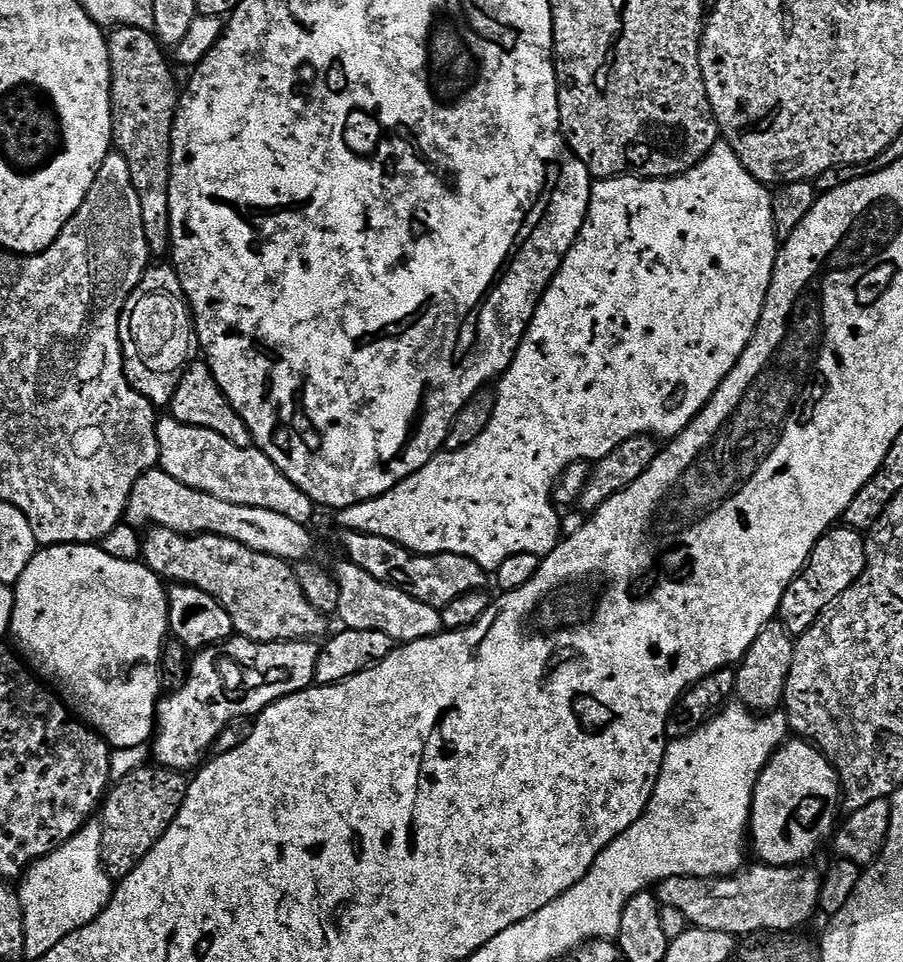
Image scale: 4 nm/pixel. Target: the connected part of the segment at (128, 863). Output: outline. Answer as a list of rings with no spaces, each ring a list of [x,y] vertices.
[[[145,766],[115,781],[102,804],[98,823],[102,830],[100,862],[113,881],[119,882],[139,866],[142,858],[166,834],[188,792],[188,780],[172,768]]]

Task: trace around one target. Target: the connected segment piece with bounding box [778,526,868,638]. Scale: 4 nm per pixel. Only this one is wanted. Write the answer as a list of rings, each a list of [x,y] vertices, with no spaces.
[[[847,526],[829,528],[814,546],[804,569],[790,582],[786,594],[782,594],[779,623],[784,625],[793,638],[799,638],[806,630],[810,630],[810,626],[814,626],[840,599],[841,594],[864,573],[867,561],[866,540],[857,529]]]

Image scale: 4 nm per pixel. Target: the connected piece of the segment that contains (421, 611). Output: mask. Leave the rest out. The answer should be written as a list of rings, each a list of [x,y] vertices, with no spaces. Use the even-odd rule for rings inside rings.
[[[347,562],[334,568],[334,579],[338,586],[338,619],[344,628],[354,630],[382,630],[393,642],[409,644],[422,638],[436,636],[442,630],[440,609],[410,598],[395,586],[386,586],[378,578],[370,578],[366,570]]]

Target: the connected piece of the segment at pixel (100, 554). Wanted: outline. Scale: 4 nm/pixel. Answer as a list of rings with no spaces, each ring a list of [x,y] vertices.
[[[54,544],[41,547],[30,562],[30,566],[26,566],[22,578],[18,578],[18,582],[14,585],[16,601],[12,611],[10,636],[11,639],[16,639],[17,645],[15,644],[15,647],[22,653],[23,659],[30,665],[31,671],[40,678],[44,678],[44,675],[49,672],[57,680],[54,688],[60,699],[68,705],[73,713],[79,714],[83,723],[87,724],[92,731],[97,732],[109,746],[113,749],[145,746],[153,739],[156,731],[156,705],[162,699],[161,656],[164,655],[165,641],[170,636],[166,584],[155,572],[151,572],[146,567],[138,566],[137,561],[126,560],[108,563],[109,565],[104,563],[108,563],[104,549],[96,544]]]

